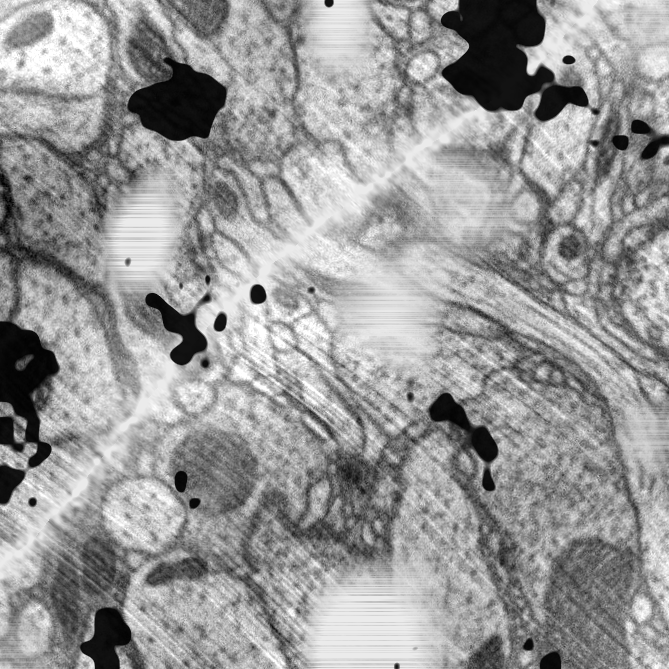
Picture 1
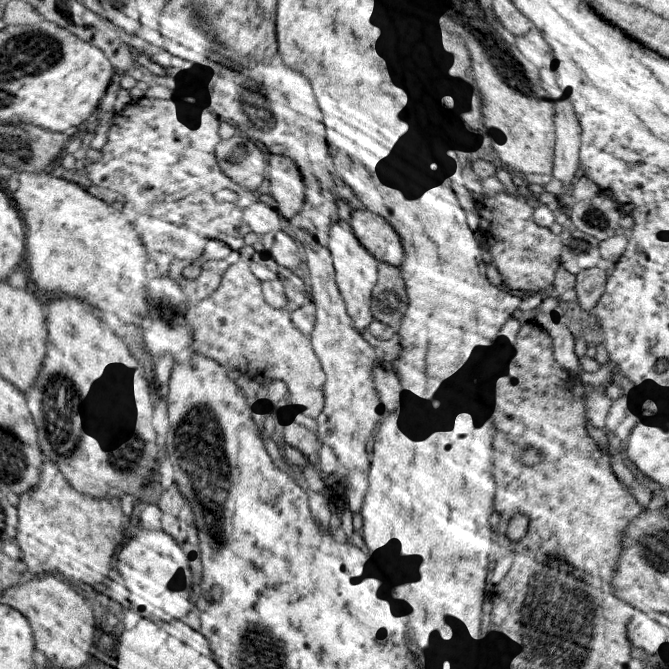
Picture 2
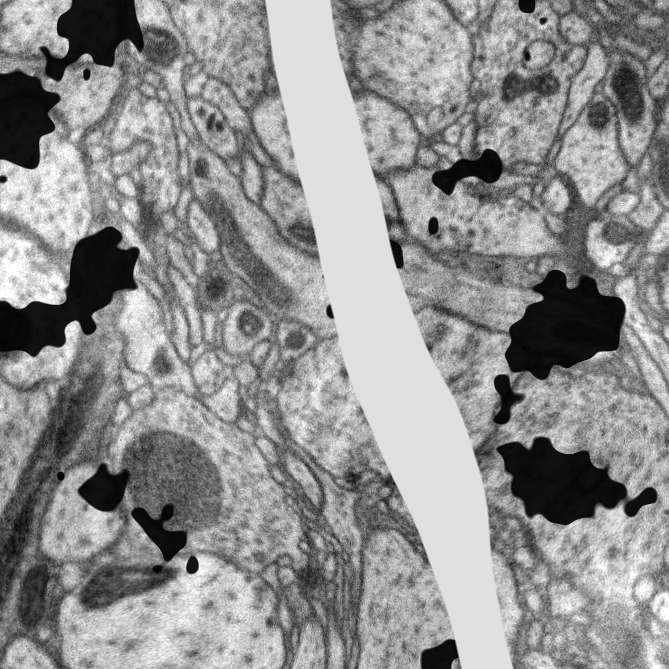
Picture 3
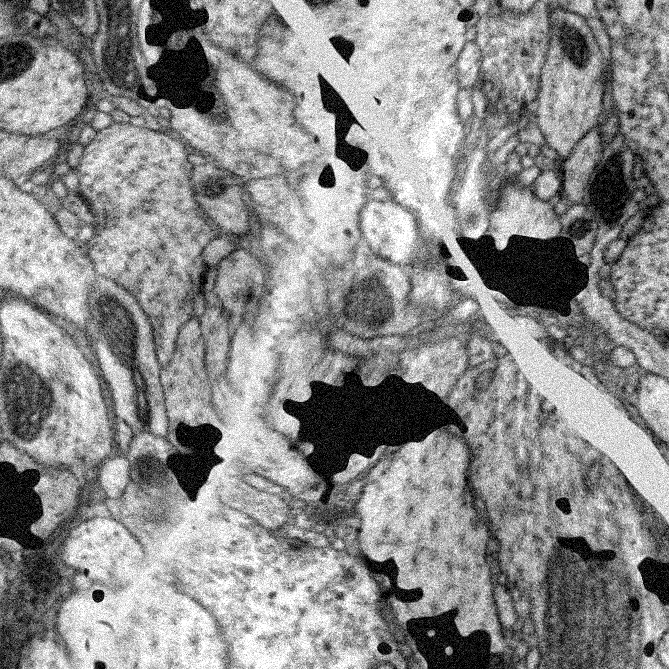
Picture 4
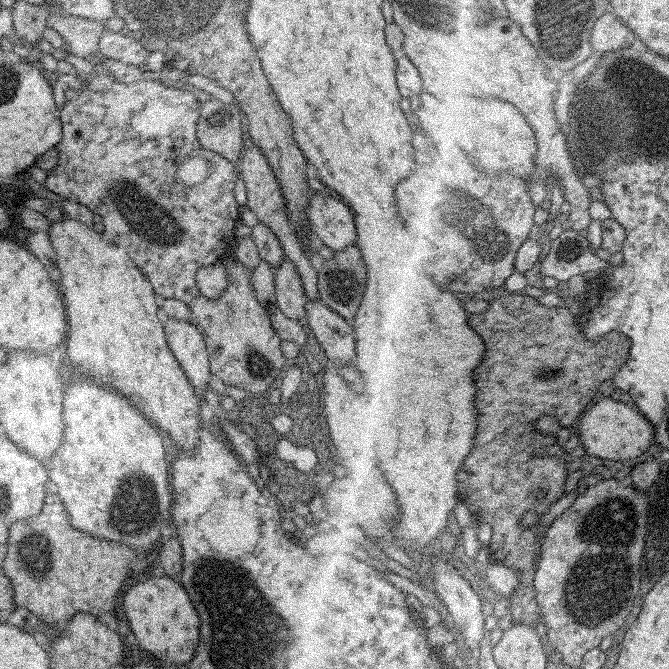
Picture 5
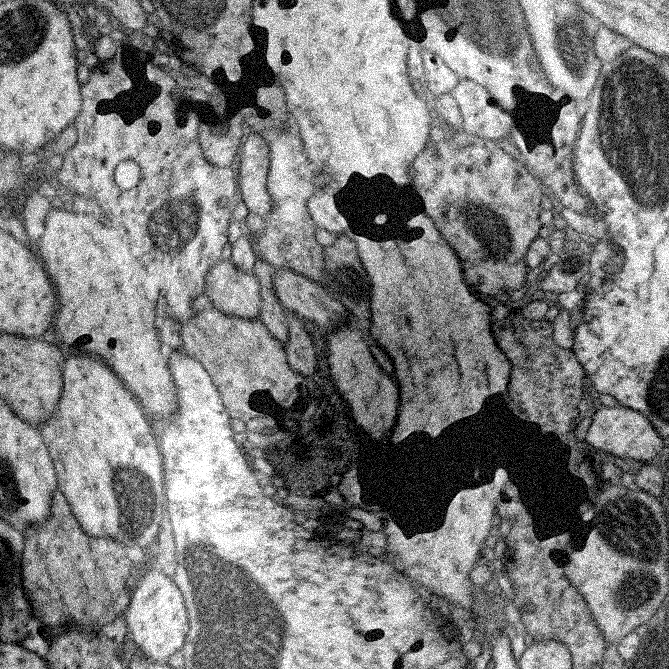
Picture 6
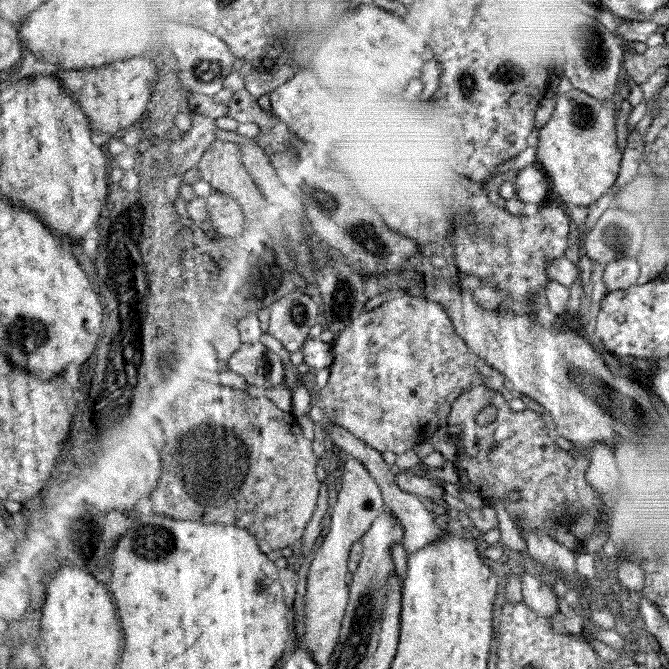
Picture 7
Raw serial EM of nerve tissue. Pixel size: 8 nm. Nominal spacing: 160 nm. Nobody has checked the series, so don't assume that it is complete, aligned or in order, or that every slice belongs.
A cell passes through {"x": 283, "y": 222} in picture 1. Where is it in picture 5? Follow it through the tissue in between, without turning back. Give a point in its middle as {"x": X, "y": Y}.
{"x": 264, "y": 198}

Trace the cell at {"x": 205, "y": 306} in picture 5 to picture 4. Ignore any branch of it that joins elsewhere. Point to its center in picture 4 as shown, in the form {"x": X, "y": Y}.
{"x": 187, "y": 405}

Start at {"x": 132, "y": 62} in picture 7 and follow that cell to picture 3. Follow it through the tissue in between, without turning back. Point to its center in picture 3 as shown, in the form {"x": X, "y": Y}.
{"x": 86, "y": 100}

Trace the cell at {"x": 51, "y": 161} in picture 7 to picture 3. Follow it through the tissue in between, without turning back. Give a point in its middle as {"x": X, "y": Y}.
{"x": 44, "y": 184}

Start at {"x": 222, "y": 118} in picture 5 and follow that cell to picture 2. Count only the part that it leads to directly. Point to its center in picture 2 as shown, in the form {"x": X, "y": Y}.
{"x": 240, "y": 160}

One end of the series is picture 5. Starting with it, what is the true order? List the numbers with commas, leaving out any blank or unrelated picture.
5, 6, 2, 4, 1, 3, 7

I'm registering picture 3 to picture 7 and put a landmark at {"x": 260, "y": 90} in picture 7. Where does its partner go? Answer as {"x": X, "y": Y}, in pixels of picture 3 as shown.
{"x": 225, "y": 70}

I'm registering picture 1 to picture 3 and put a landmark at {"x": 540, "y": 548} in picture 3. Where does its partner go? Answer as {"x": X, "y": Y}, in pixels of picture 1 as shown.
{"x": 517, "y": 546}

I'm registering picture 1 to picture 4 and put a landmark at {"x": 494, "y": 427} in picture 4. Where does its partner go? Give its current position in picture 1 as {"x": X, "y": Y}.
{"x": 521, "y": 430}

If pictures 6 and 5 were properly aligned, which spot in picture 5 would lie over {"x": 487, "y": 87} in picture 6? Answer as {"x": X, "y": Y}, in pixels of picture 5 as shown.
{"x": 475, "y": 86}

